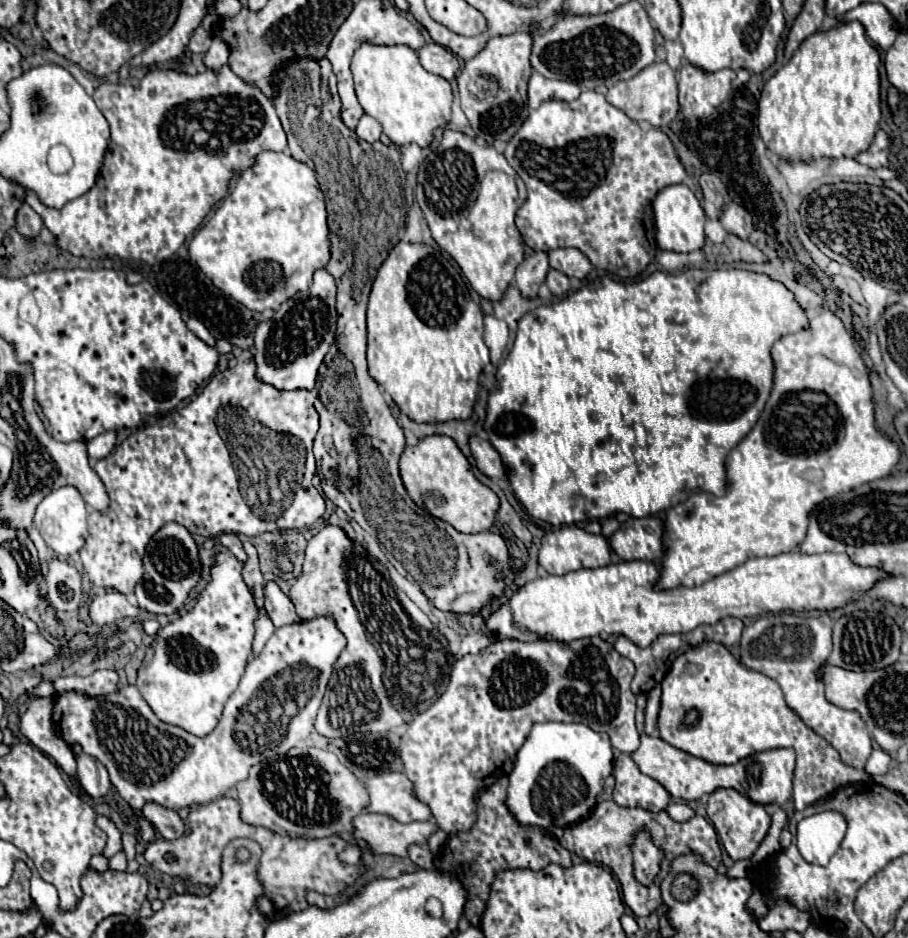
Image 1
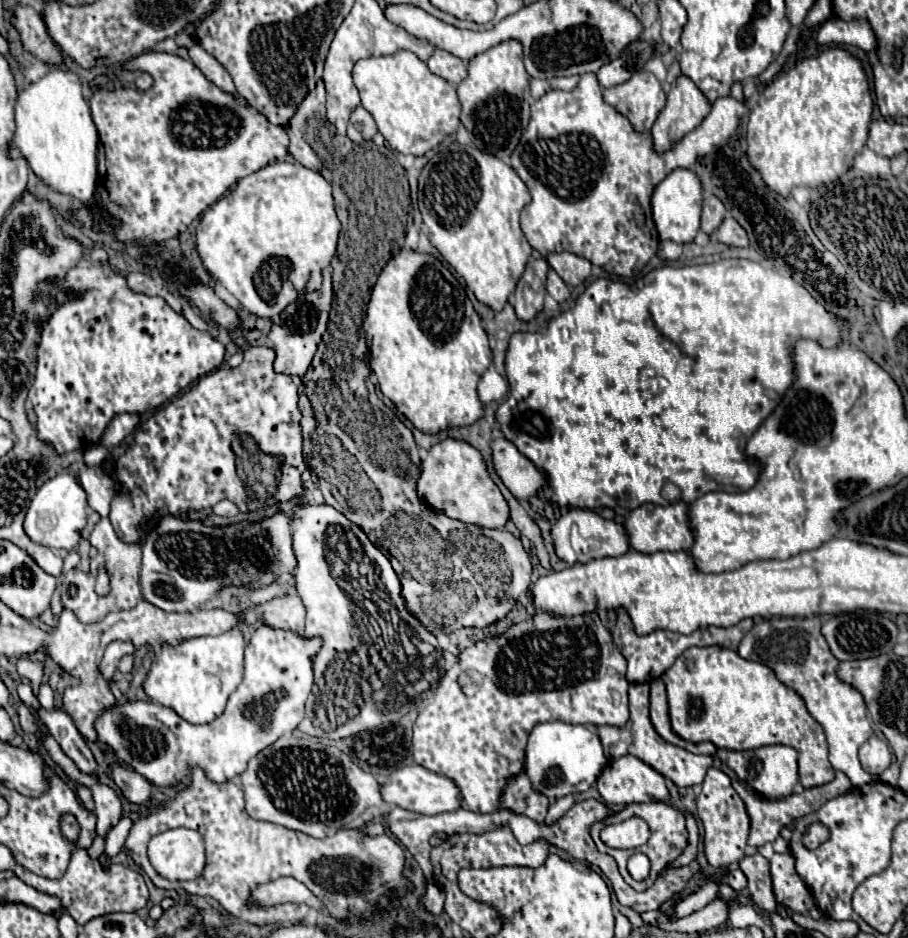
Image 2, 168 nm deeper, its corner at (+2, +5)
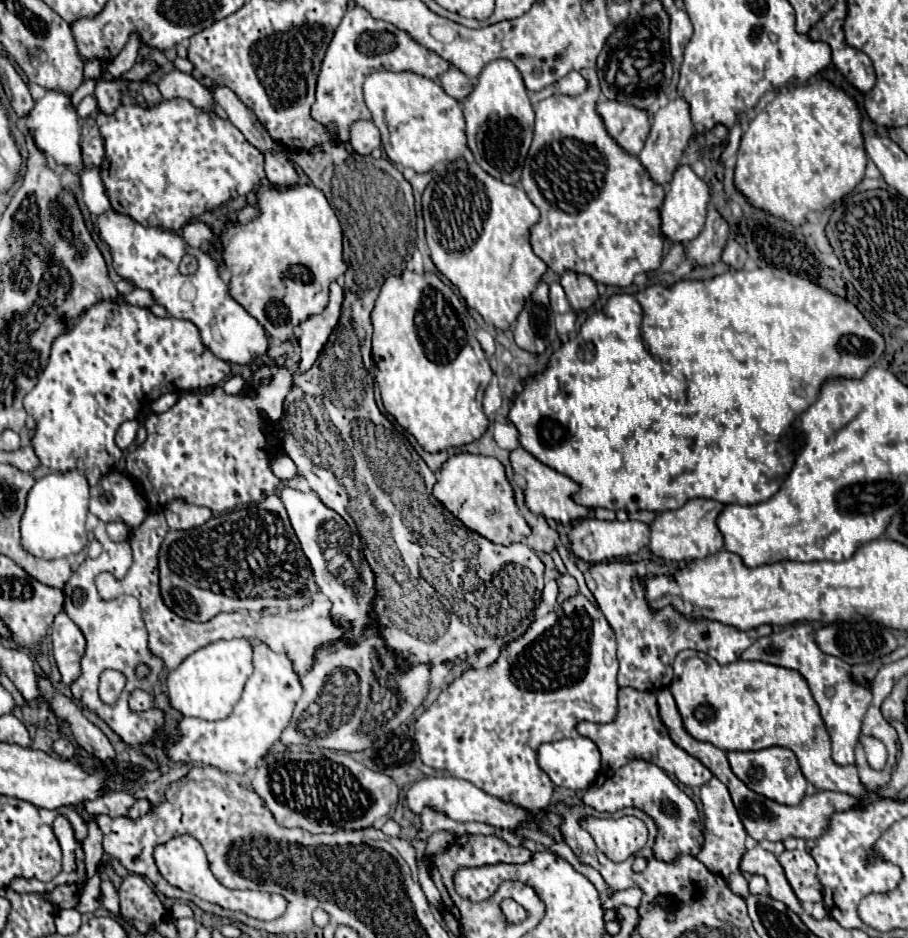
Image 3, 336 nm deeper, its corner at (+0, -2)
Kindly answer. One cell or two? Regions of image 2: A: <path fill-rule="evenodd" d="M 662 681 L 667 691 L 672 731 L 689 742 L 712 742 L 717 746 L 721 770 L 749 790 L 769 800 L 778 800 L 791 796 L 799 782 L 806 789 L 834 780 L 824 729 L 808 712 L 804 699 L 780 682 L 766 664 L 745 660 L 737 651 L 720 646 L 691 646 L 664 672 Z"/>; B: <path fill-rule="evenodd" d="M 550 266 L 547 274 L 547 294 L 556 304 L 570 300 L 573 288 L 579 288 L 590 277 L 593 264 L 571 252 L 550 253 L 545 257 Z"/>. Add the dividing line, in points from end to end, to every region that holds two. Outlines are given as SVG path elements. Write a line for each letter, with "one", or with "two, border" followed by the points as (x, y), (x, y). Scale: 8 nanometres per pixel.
A: two, border (717, 749), (724, 747), (745, 750), (775, 743), (789, 745), (796, 753), (799, 781)
B: two, border (551, 269), (562, 279), (572, 288)

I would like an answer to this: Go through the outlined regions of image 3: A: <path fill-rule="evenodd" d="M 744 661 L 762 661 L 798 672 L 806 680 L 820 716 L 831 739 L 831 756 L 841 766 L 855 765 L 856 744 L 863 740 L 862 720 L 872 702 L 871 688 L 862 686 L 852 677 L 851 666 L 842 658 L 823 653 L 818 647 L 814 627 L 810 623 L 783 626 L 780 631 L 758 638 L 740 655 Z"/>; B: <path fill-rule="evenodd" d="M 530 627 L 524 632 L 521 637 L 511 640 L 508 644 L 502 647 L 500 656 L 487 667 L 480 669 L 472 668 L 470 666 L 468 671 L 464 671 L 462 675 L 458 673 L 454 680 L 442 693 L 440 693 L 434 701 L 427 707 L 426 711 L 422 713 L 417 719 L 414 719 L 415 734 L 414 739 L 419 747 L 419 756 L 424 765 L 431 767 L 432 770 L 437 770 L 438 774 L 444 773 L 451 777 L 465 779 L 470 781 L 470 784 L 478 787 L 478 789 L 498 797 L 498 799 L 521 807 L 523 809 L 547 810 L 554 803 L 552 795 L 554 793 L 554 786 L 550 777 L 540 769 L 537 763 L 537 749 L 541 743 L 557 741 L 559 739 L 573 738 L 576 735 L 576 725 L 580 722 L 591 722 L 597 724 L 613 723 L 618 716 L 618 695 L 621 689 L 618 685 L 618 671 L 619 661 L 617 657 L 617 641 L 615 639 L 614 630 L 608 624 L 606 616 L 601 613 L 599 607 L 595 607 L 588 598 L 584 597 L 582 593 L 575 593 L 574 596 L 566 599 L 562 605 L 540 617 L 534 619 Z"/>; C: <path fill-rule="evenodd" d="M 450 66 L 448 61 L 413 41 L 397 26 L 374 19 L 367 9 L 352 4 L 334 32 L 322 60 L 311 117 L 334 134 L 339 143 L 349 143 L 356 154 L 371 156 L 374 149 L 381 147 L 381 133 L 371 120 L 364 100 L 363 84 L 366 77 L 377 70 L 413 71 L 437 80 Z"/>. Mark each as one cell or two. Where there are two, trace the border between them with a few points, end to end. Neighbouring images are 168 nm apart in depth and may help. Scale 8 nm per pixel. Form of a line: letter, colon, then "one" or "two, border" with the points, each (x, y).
A: one
B: one
C: two, border (370, 120), (355, 120), (348, 127), (349, 142)

